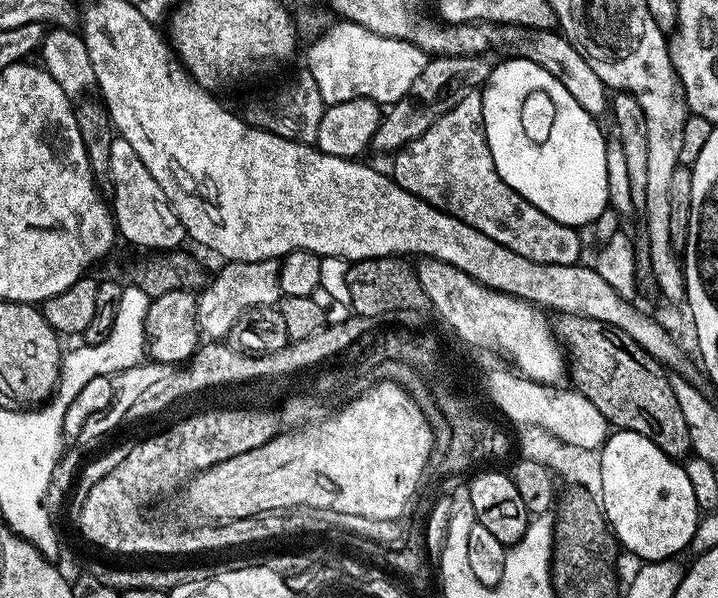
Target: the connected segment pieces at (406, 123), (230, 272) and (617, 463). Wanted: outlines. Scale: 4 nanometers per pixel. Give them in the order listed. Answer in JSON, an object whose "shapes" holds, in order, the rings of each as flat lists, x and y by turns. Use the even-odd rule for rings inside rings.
{"shapes":[[[488,54,431,57,426,70,422,70,422,74,418,74,414,86,410,86,408,93,381,115,380,125,370,145,371,151,395,154,410,142,414,142,414,138,426,134,426,130,430,130,430,126,434,126,434,122,438,122,438,118,442,118,442,114,446,114,452,109,454,101,461,93,483,85,489,74,492,73,494,67,492,58]],[[233,260,223,265,217,276,211,277,210,283,199,293,196,301,196,323,201,337,209,341,223,341,226,333,246,314,246,310,275,305,282,293,278,274,280,273,280,260,259,260,258,262,242,262]],[[616,430,609,435,602,448,600,448,601,464,602,464,602,492,598,497,603,510,604,517,608,519,608,523,618,541,619,547,624,548,628,552,633,552,636,556,641,556,639,559,644,562,653,560,667,560,669,558,679,557,679,552,689,543,690,545,696,538,696,525,698,523,698,515,694,509,688,505,688,472,684,468,672,468,674,464,673,457,667,456,662,449,654,442,650,442,650,438,646,438,637,432,625,432]]]}

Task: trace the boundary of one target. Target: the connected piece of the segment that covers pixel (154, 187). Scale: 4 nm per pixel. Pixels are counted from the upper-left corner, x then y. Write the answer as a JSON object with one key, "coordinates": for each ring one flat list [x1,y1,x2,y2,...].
{"coordinates":[[119,138,113,139,110,146,110,208,119,235,132,244,144,248,140,250,176,250,185,243,186,233,182,222,176,217,171,202,162,194,162,186,154,182,150,170,142,166,142,158,130,147,130,142]]}

